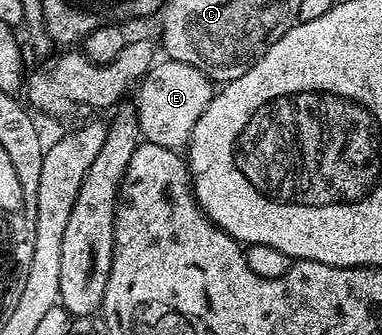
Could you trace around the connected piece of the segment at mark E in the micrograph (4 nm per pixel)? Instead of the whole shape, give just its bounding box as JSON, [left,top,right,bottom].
[135,58,215,150]

